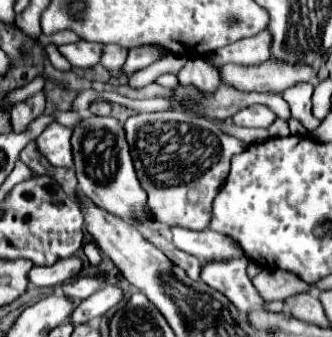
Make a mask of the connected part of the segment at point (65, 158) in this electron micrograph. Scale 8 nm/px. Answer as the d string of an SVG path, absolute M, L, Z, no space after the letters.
M51 123L37 137L37 147L55 167L73 167L71 135L73 135L73 129L63 127L59 123Z

